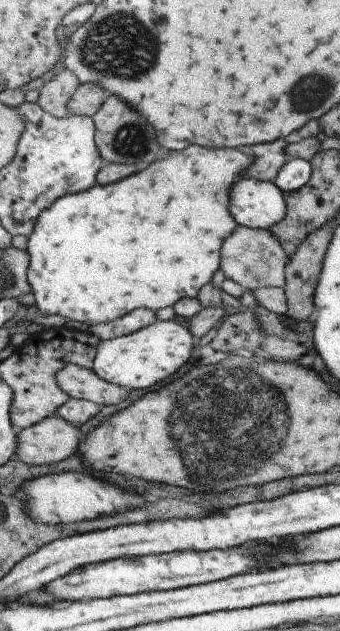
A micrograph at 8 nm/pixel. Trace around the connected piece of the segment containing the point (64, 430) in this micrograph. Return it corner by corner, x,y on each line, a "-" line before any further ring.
56,415
32,427
19,430
17,455
27,464
60,463
81,449
86,435
78,426

